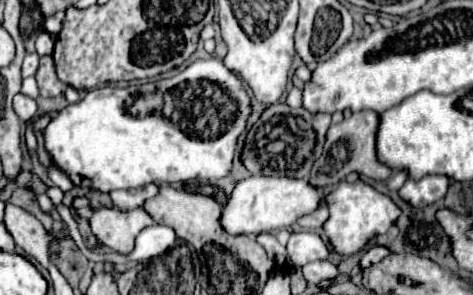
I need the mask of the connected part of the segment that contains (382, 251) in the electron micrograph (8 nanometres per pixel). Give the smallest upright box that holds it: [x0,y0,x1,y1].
[361,244,391,268]

